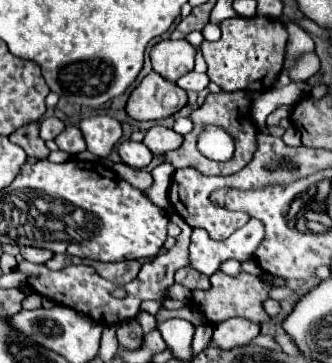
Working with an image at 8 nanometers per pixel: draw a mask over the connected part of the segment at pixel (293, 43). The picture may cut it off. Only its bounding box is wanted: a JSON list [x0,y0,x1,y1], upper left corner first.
[284,23,314,71]

